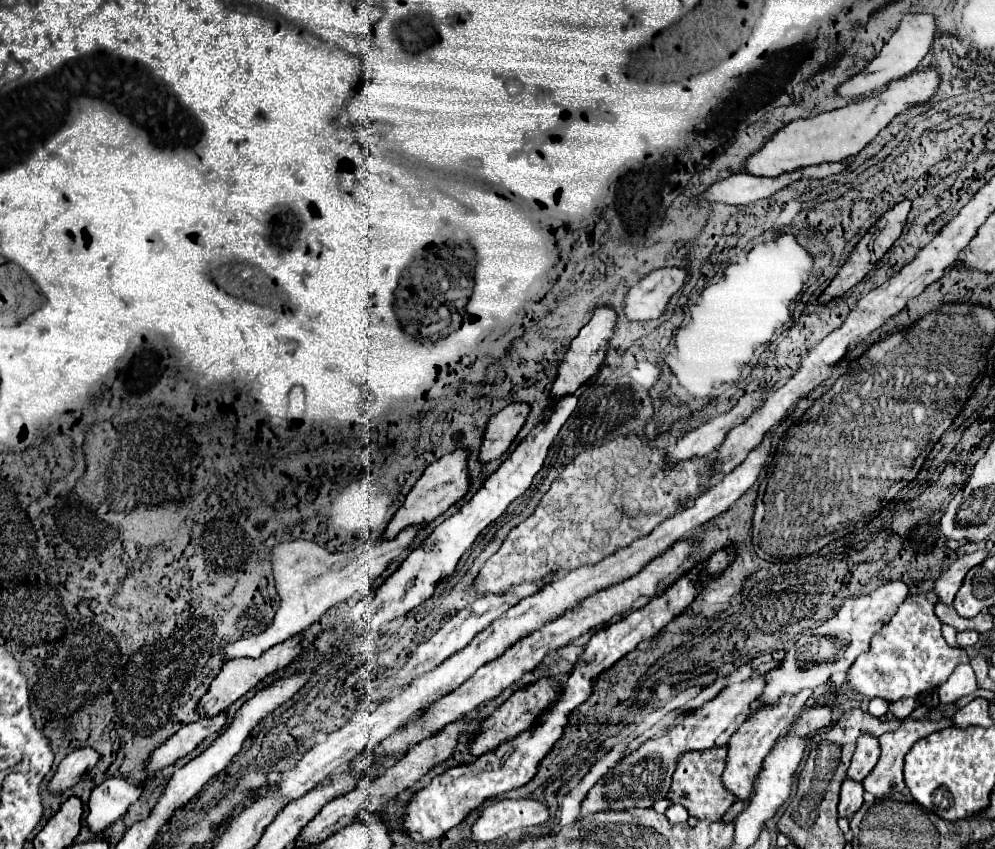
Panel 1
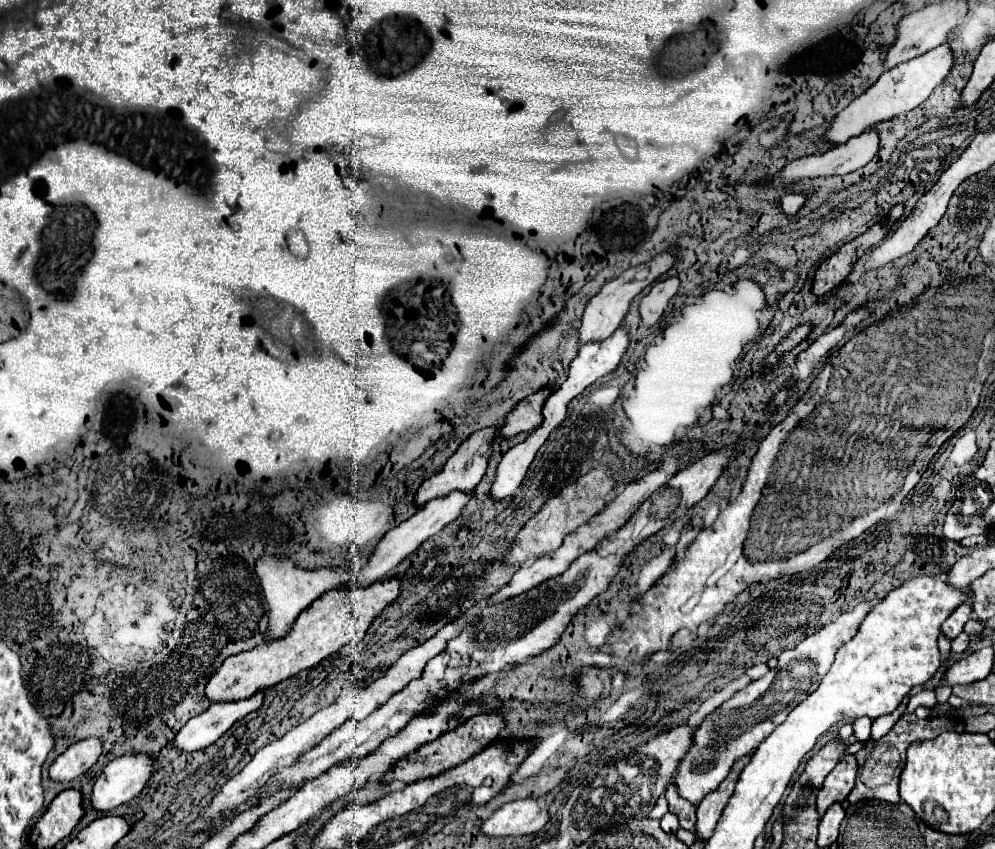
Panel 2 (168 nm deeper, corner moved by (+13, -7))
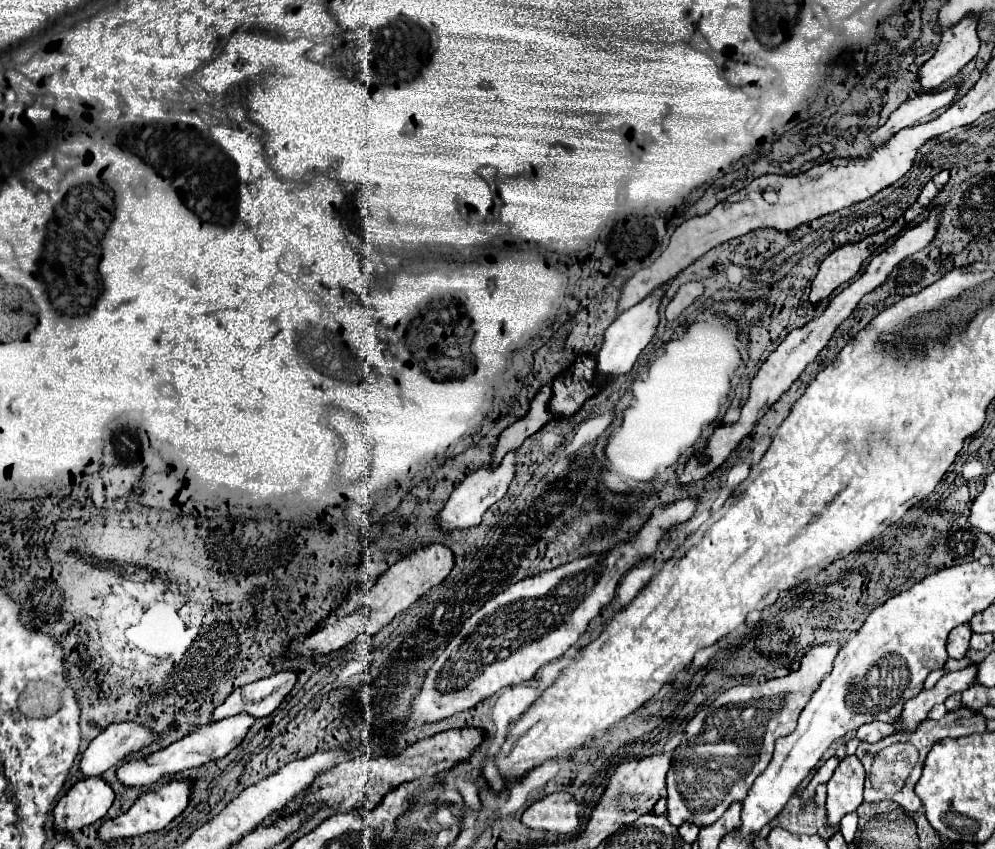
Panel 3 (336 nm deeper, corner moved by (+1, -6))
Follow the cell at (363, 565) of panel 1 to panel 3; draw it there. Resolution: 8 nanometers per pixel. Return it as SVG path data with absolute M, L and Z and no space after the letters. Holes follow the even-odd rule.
M509 452L503 462L497 466L497 468L491 468L489 464L485 464L483 468L479 468L477 472L469 474L455 490L453 494L449 496L447 504L441 508L441 512L437 514L437 528L441 532L451 532L451 530L457 530L457 528L469 528L469 526L477 526L481 522L481 516L483 512L495 504L497 500L503 498L503 494L507 492L507 486L509 482L513 480L513 472L515 472L515 452Z

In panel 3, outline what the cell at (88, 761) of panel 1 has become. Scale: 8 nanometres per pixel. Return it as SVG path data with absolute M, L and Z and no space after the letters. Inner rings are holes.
M135 722L111 724L97 738L89 742L79 762L79 772L83 776L101 776L105 770L115 766L129 752L137 752L145 748L155 738L157 734Z

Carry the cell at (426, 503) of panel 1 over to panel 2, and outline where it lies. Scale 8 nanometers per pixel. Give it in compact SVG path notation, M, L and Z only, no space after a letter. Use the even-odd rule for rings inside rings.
M487 427L487 429L481 429L481 431L473 433L473 435L457 449L457 453L445 463L445 467L443 467L437 475L433 475L431 479L423 481L423 485L421 485L419 491L417 491L415 503L421 507L421 505L427 503L429 499L443 497L445 493L451 493L453 489L463 489L465 493L471 493L471 491L477 487L477 483L483 479L485 471L487 471L487 463L489 463L489 457L491 457L491 453L493 453L493 447L491 447L491 445L493 445L493 439L497 437L497 431L499 431L499 429L495 429L495 427Z

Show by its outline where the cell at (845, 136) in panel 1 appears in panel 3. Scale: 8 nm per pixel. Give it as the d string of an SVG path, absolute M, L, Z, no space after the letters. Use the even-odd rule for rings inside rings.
M967 16L959 24L943 32L937 52L917 72L917 84L921 86L921 90L937 90L945 80L955 78L961 68L977 56L979 38L975 26L977 16Z

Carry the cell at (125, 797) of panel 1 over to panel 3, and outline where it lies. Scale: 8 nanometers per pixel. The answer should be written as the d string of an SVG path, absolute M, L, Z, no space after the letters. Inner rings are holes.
M231 716L231 718L219 720L215 724L203 724L195 732L191 732L189 736L173 742L167 748L161 748L161 750L157 750L157 752L153 752L149 756L125 762L115 772L117 780L125 788L147 788L147 786L157 784L167 774L175 774L175 772L183 772L183 770L189 770L189 768L197 768L197 766L201 766L205 762L221 758L221 756L229 754L237 744L241 744L241 740L245 738L245 734L247 734L247 730L249 730L249 726L253 722L255 722L255 718L251 718L251 716Z

